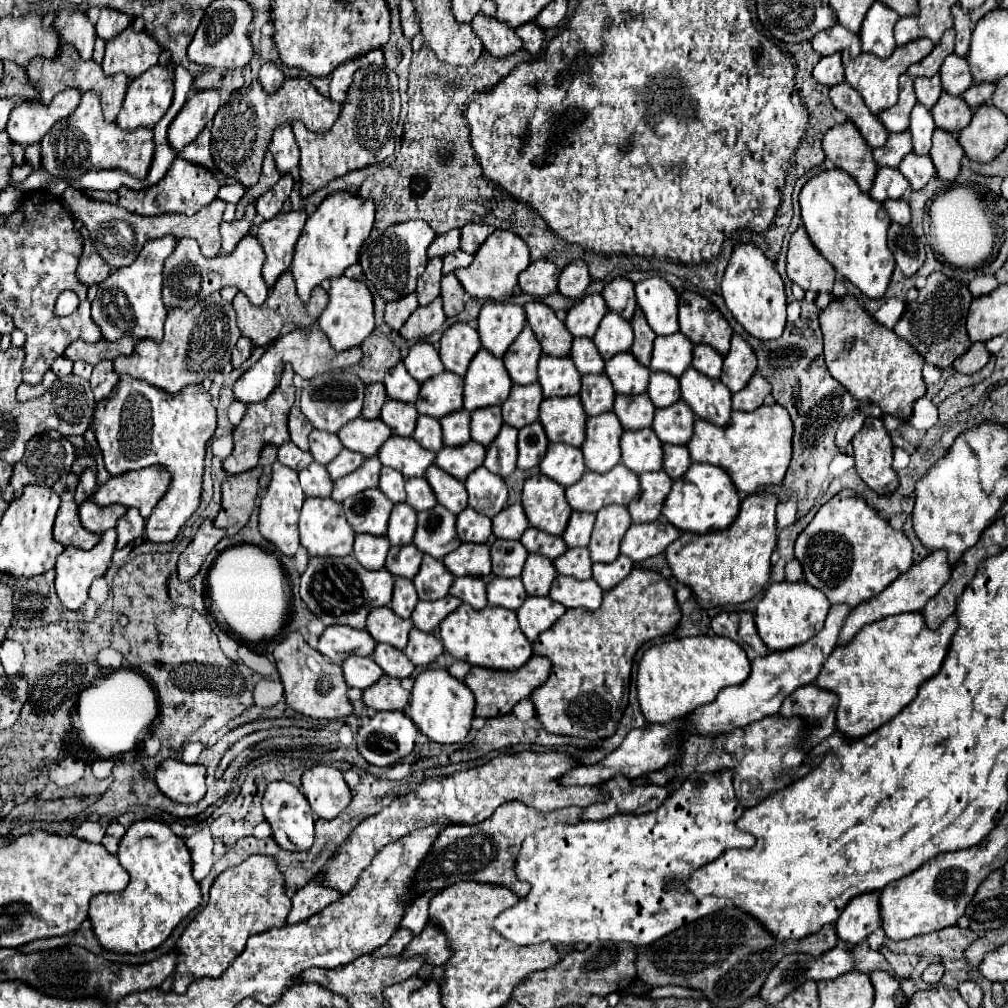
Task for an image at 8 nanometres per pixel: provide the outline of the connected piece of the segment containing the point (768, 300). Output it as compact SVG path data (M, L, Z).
M753 243L735 247L731 261L723 275L721 295L731 315L745 327L749 335L757 339L781 337L785 323L787 323L787 315L785 315L787 301L785 301L783 279L779 277L773 261L769 261L759 247L755 247Z

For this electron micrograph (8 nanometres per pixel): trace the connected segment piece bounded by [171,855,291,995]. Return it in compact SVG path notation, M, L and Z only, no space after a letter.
M253 855L237 867L223 871L209 891L209 903L187 925L175 945L177 967L173 971L173 993L185 993L189 983L201 977L217 979L233 963L233 959L245 949L245 941L251 935L283 927L291 899L285 895L283 877L273 857Z

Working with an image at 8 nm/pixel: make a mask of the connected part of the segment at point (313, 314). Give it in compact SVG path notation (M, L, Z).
M287 271L287 273L283 273L279 277L279 281L275 283L275 287L269 291L269 297L263 303L263 307L251 305L247 301L247 297L243 297L243 293L237 293L235 299L233 299L233 309L237 313L237 327L239 327L241 335L247 337L247 339L251 339L251 343L255 347L267 347L267 345L271 345L281 335L281 331L283 331L285 325L295 325L295 327L301 327L301 329L315 327L315 323L317 323L319 315L323 313L323 309L327 307L327 303L329 303L327 291L323 291L321 287L317 287L313 291L309 303L303 305L303 301L299 301L299 297L297 297L295 283L293 283L293 279L291 279L291 275Z

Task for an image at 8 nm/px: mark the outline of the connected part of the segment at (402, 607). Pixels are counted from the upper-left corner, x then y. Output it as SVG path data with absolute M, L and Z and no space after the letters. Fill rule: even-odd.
M395 577L395 591L393 591L393 599L391 599L391 609L395 611L395 615L399 617L411 617L415 605L417 605L417 593L413 587L413 581L407 581L403 577Z

